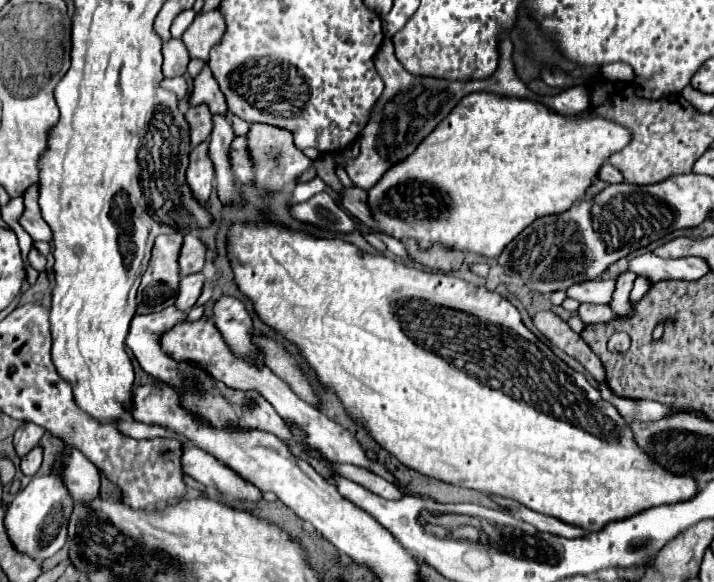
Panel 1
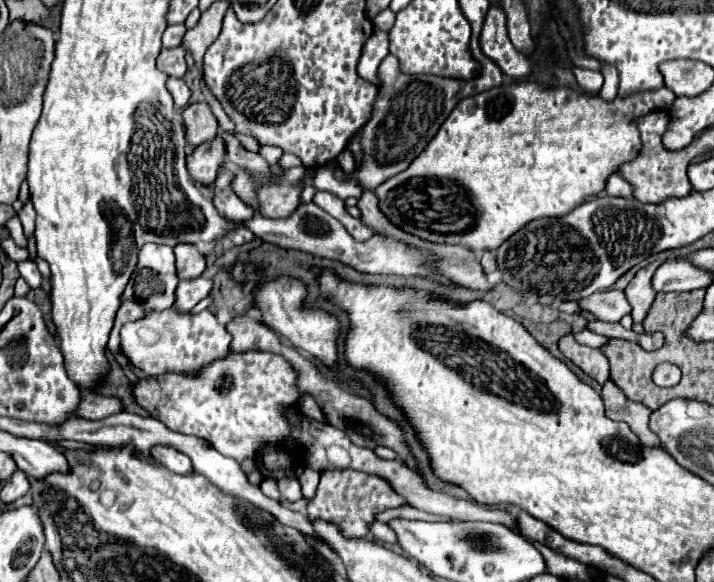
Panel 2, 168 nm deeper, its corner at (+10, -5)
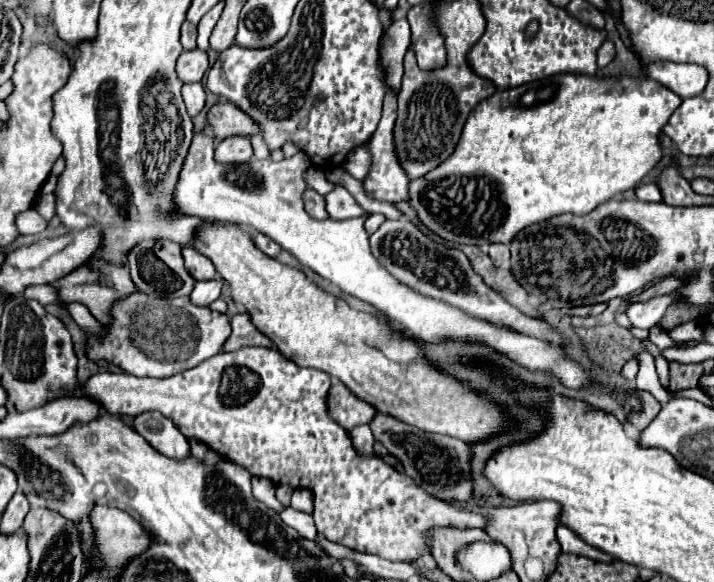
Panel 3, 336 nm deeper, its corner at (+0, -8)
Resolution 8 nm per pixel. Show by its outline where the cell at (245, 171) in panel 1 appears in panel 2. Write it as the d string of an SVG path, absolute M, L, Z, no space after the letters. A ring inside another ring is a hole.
M287 181L279 185L263 185L261 189L257 189L261 215L271 219L293 215L295 209L301 205L301 191L303 187L291 185Z

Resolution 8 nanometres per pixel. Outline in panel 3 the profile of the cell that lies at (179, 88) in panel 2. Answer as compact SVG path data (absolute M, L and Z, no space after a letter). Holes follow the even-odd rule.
M199 82L197 84L183 84L183 100L185 100L189 116L197 116L205 106L203 86Z

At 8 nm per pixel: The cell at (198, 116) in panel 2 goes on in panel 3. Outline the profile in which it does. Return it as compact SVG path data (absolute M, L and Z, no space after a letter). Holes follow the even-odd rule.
M215 104L207 112L207 124L213 128L215 140L223 140L229 136L247 136L247 134L259 134L255 124L235 108L235 104Z

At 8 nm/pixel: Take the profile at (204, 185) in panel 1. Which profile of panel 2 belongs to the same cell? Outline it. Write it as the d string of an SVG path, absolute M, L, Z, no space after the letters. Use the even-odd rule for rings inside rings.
M215 137L211 141L201 143L193 155L187 157L187 169L197 187L207 185L217 179L223 163L227 159L227 149L223 137Z

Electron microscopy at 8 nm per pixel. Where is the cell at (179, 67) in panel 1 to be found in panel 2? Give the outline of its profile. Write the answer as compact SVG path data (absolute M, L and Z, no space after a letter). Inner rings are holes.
M175 47L175 49L163 49L157 67L167 73L169 77L183 77L187 73L187 63L185 63L185 49Z

